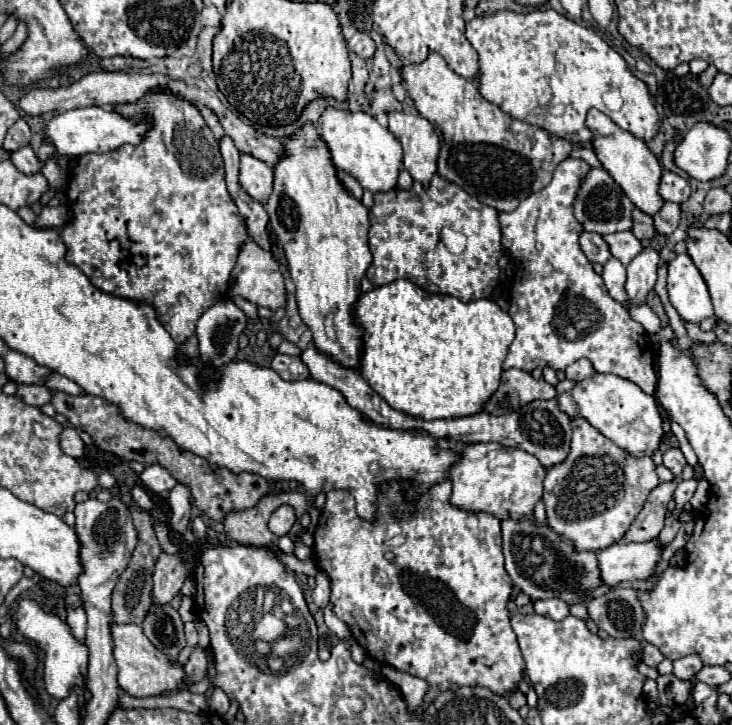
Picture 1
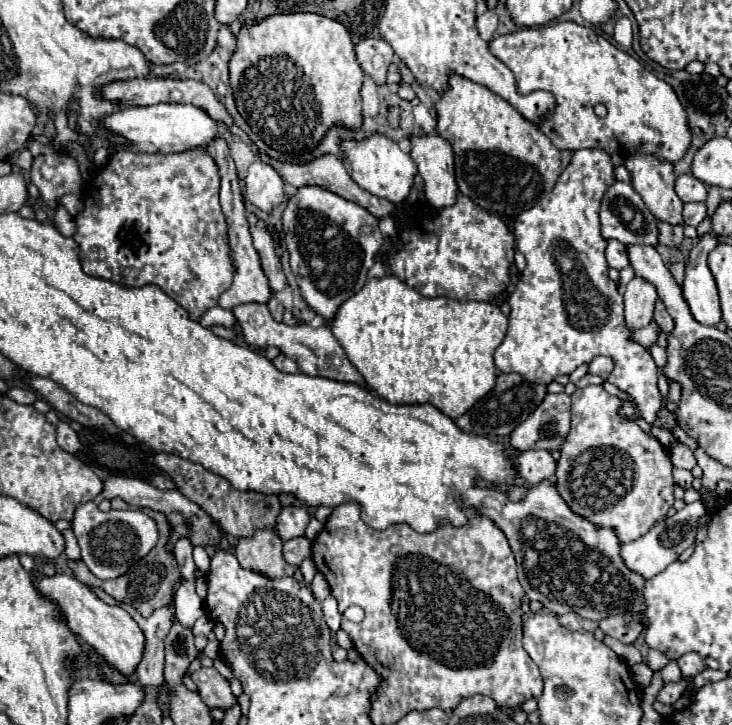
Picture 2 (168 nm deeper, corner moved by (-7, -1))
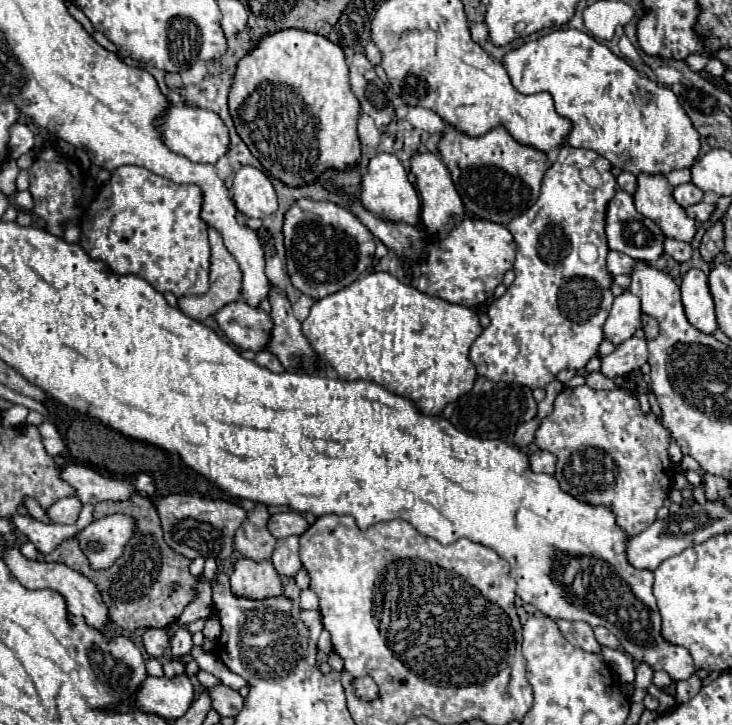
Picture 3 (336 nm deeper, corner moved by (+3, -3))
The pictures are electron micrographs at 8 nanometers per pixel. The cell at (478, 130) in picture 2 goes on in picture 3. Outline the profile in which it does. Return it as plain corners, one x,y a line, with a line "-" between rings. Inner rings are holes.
446,124
438,142
438,152
452,174
464,208
478,218
498,224
508,224
538,200
544,172
552,166
546,152
516,142
504,126
496,126
474,138

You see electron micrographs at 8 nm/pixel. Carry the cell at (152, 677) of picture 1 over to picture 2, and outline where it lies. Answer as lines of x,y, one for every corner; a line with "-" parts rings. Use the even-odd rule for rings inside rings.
68,574
42,576
38,580
38,590
50,598
54,598
60,606
60,612
66,616
68,626
74,634
84,638
98,654
102,654
118,672
132,674
140,664
140,656
144,652
144,632
138,628
134,618
120,606
106,604
100,600
86,584

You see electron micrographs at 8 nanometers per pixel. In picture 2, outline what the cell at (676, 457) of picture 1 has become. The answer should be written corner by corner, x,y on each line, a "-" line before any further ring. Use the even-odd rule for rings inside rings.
676,442
672,448
670,448
670,458
672,458
672,464
676,468
684,468
684,470
692,470
696,466
696,458
692,454
692,450
680,442

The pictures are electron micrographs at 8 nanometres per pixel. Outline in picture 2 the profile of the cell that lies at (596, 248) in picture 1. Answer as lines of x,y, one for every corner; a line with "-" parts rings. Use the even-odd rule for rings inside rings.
608,240
608,248
606,248
606,260
610,268
622,270
630,264
628,260
628,250
624,248
624,244
616,244
616,240

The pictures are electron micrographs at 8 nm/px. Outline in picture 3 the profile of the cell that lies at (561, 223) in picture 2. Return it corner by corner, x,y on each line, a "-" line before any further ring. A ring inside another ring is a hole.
562,148
558,160
544,174
540,198
522,216
506,224
516,242
516,278
508,286
506,294
490,304
490,326
472,344
470,360
474,362
480,376
494,382
516,382
532,390
546,388
560,370
580,370
588,364
590,358
598,356
598,346
604,340
602,326
614,300
610,292
612,276
606,270
608,244
604,236
606,204
618,188
610,168
612,164
594,150
-
588,170
600,172
600,188
592,188
587,184

